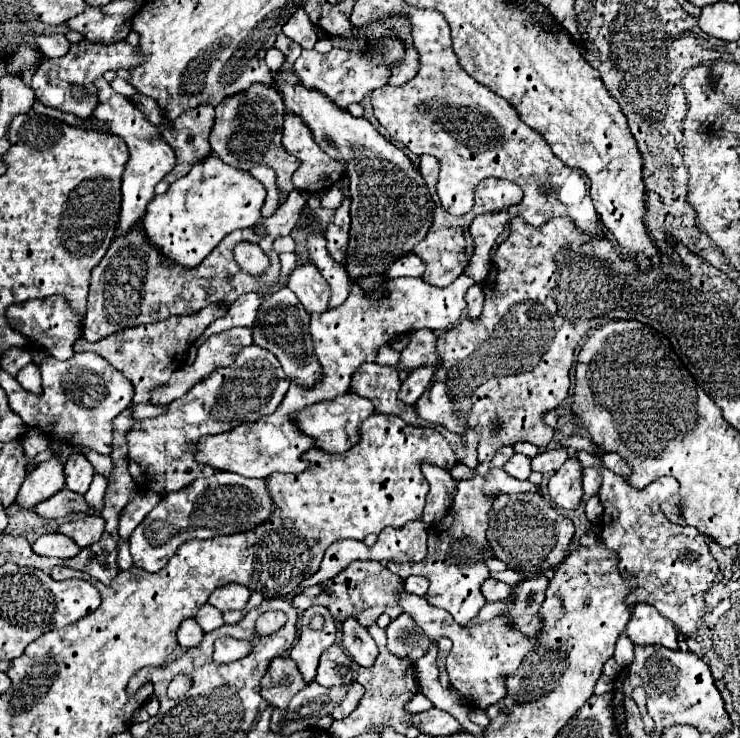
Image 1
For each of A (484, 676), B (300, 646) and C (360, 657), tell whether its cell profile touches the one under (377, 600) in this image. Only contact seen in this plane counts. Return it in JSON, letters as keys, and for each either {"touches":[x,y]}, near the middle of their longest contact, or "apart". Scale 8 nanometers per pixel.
{"A":{"touches":[398,602]},"B":{"touches":[326,609]},"C":{"touches":[354,619]}}

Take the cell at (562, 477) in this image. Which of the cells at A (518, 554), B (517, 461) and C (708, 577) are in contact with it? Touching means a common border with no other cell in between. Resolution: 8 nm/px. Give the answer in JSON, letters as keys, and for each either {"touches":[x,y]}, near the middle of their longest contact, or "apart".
{"A":{"touches":[559,508]},"B":"apart","C":{"touches":[579,461]}}

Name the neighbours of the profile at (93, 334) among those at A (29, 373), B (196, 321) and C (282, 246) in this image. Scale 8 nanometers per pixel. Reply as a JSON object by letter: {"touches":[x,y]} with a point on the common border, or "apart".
{"A":"apart","B":{"touches":[153,321]},"C":{"touches":[274,240]}}

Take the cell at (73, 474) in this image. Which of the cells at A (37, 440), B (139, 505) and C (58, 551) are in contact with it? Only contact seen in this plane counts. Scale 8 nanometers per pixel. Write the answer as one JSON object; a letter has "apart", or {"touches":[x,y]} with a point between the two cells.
{"A":"apart","B":"apart","C":"apart"}

